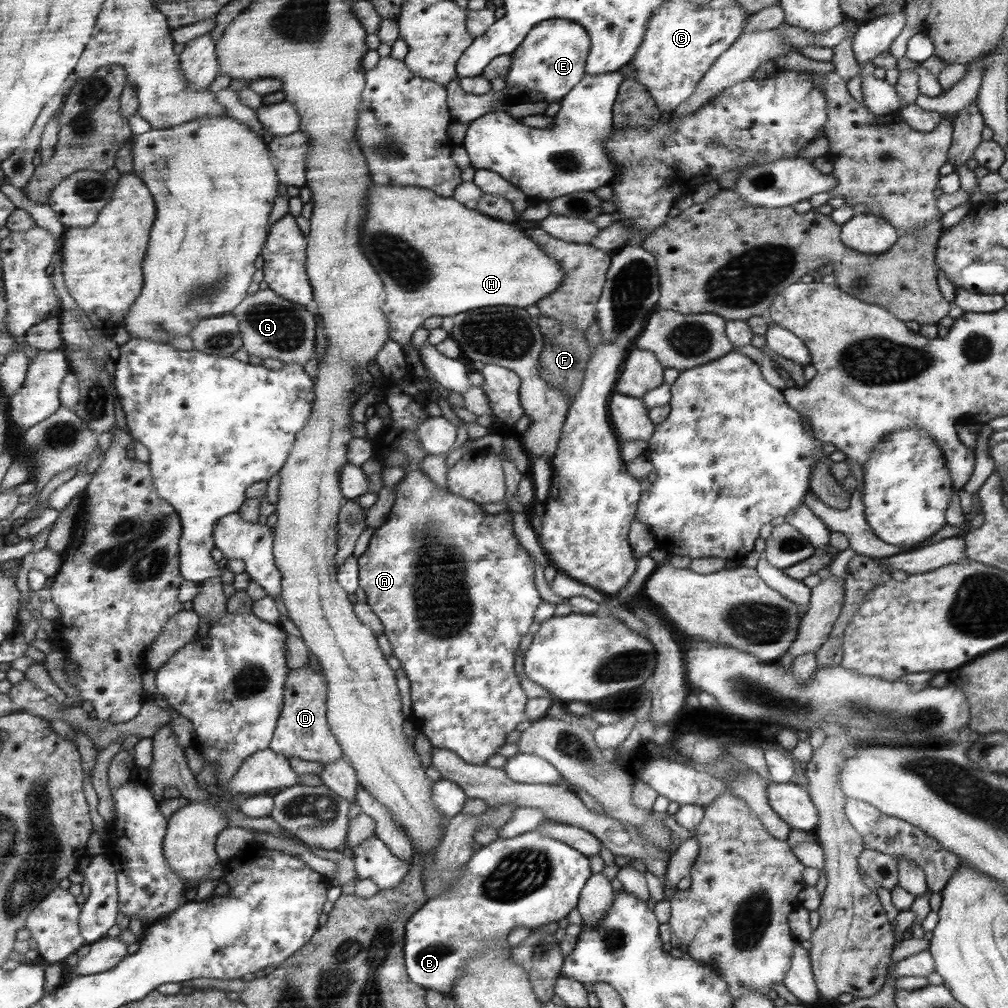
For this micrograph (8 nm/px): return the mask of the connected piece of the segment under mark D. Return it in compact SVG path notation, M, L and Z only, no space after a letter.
M310 666L291 670L285 684L285 704L278 717L269 750L281 753L286 758L296 757L324 766L336 763L344 756L328 721L328 695L329 684L323 674L318 674Z

